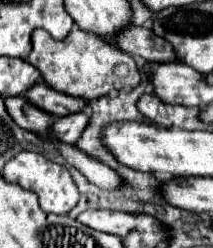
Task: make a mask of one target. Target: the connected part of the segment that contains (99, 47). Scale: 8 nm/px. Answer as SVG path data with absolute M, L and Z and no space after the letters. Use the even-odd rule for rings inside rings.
M36 29L32 33L32 53L30 53L28 61L40 69L44 81L52 89L66 93L66 95L72 95L72 97L86 99L86 101L104 97L112 91L124 89L124 87L132 89L140 83L140 71L128 53L124 53L122 49L102 41L100 37L96 37L92 33L86 33L80 29L72 29L68 33L68 37L62 41L56 41L44 29ZM122 61L128 61L128 75L126 77L120 77L114 71L114 67Z

